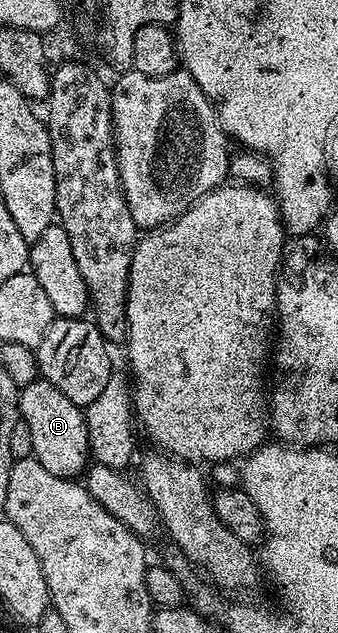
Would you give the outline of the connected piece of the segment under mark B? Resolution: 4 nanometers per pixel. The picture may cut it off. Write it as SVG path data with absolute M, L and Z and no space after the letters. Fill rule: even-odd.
M38 377L22 386L19 391L19 415L31 429L32 458L36 459L39 465L43 465L47 473L55 473L55 477L73 479L86 470L91 456L84 410L67 401L67 397L63 397L63 393L55 389L55 385Z

